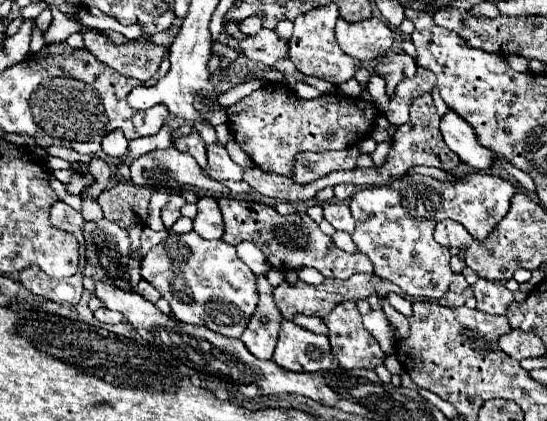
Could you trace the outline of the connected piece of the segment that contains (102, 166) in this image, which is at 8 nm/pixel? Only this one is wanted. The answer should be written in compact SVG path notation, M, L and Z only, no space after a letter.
M94 158L94 160L88 164L88 170L90 170L90 174L96 178L96 184L90 186L90 188L86 188L86 192L88 192L90 196L100 196L100 194L104 192L104 188L108 186L108 182L110 182L110 166L108 166L102 158Z

